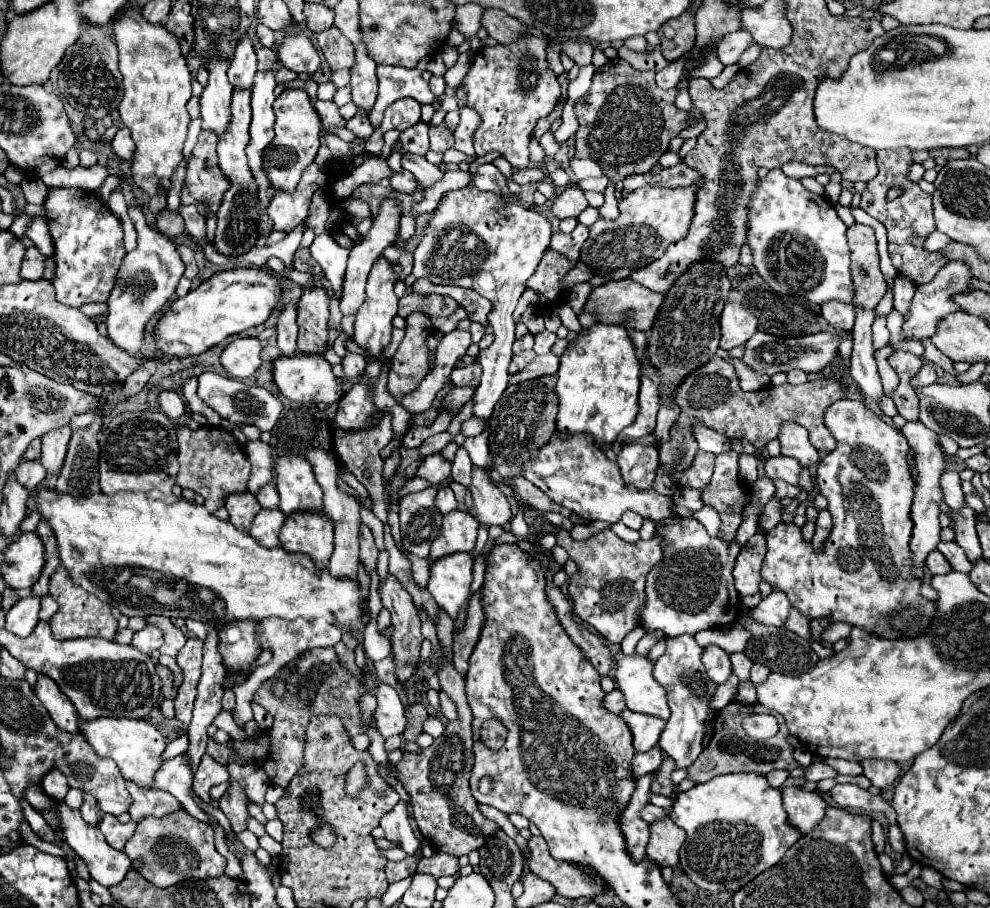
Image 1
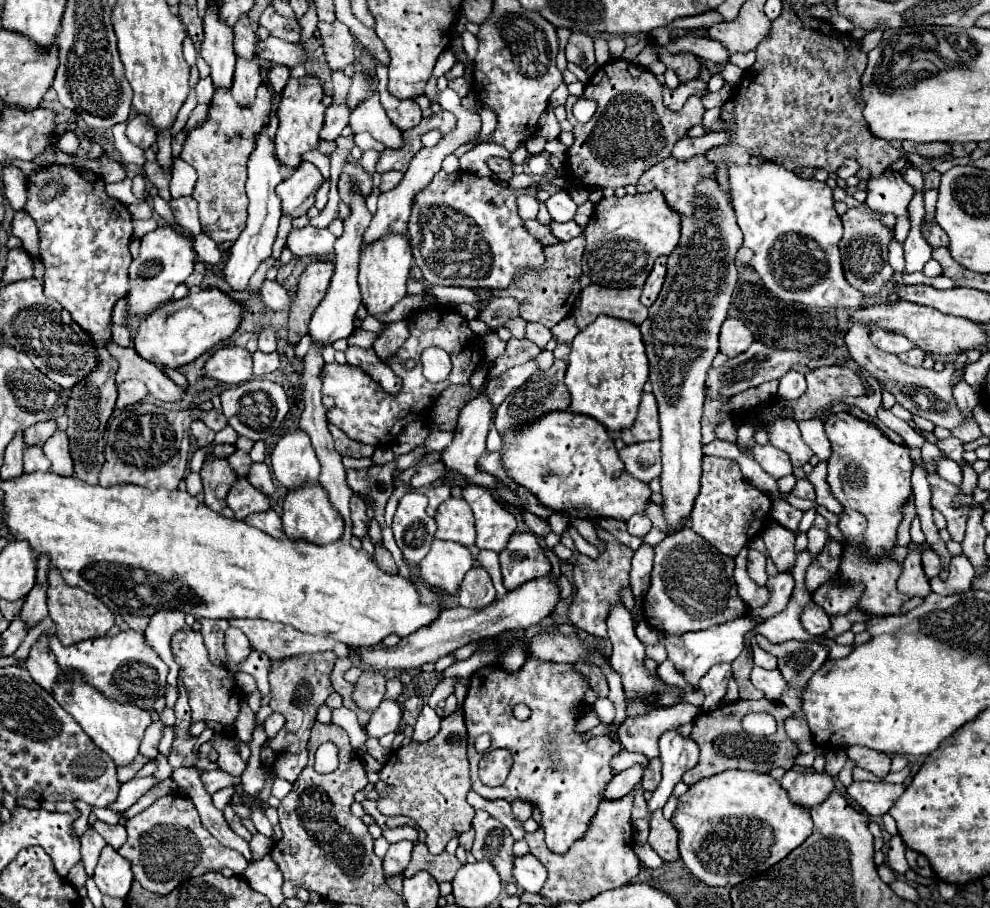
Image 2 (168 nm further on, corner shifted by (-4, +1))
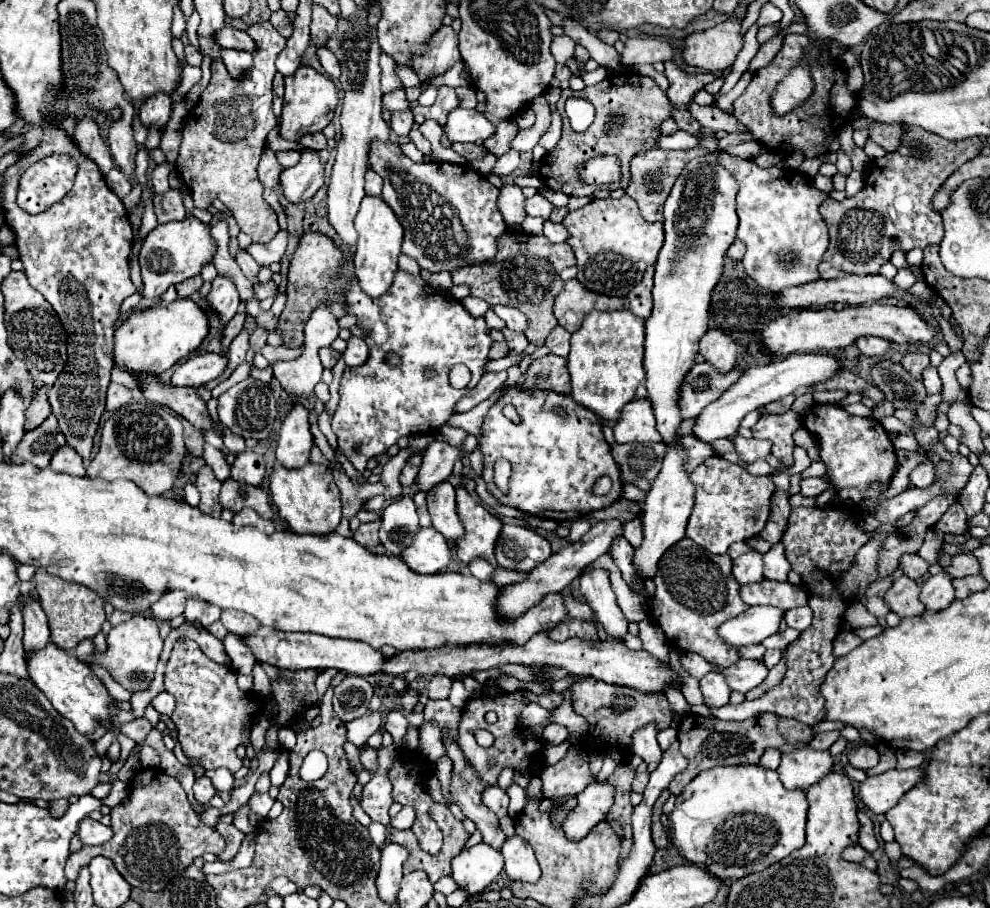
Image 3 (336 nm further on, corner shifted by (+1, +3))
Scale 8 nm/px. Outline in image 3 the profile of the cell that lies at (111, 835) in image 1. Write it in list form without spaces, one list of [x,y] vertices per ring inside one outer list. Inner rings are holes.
[[[85,818],[85,820],[79,824],[77,836],[81,838],[81,842],[83,842],[85,846],[97,846],[97,844],[105,844],[107,840],[111,840],[113,832],[111,832],[109,826],[103,826],[103,824],[97,822],[97,820]]]

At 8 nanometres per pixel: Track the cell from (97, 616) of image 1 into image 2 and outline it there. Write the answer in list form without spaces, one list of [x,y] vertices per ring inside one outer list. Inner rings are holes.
[[[50,568],[48,572],[48,610],[50,618],[56,624],[56,634],[64,646],[72,646],[86,638],[104,636],[114,626],[114,614],[110,612],[110,608],[104,606],[94,594],[68,586],[60,576],[60,570],[56,568]]]

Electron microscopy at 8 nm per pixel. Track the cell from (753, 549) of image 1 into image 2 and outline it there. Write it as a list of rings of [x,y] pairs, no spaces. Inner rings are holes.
[[[750,550],[748,552],[748,576],[758,584],[764,586],[768,576],[766,576],[766,556],[758,550]]]

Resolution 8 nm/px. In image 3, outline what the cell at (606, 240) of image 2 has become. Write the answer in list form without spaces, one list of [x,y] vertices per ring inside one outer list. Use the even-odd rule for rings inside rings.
[[[623,196],[619,200],[591,200],[587,206],[569,212],[563,220],[569,232],[567,244],[577,258],[577,280],[591,292],[603,296],[625,298],[643,278],[647,266],[655,264],[663,244],[663,224],[647,224],[639,216],[635,200]]]

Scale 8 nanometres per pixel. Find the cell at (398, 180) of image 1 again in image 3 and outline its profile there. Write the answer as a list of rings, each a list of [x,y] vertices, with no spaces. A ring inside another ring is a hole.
[[[367,170],[367,174],[365,174],[365,194],[367,196],[381,196],[381,186],[383,186],[381,176]]]

